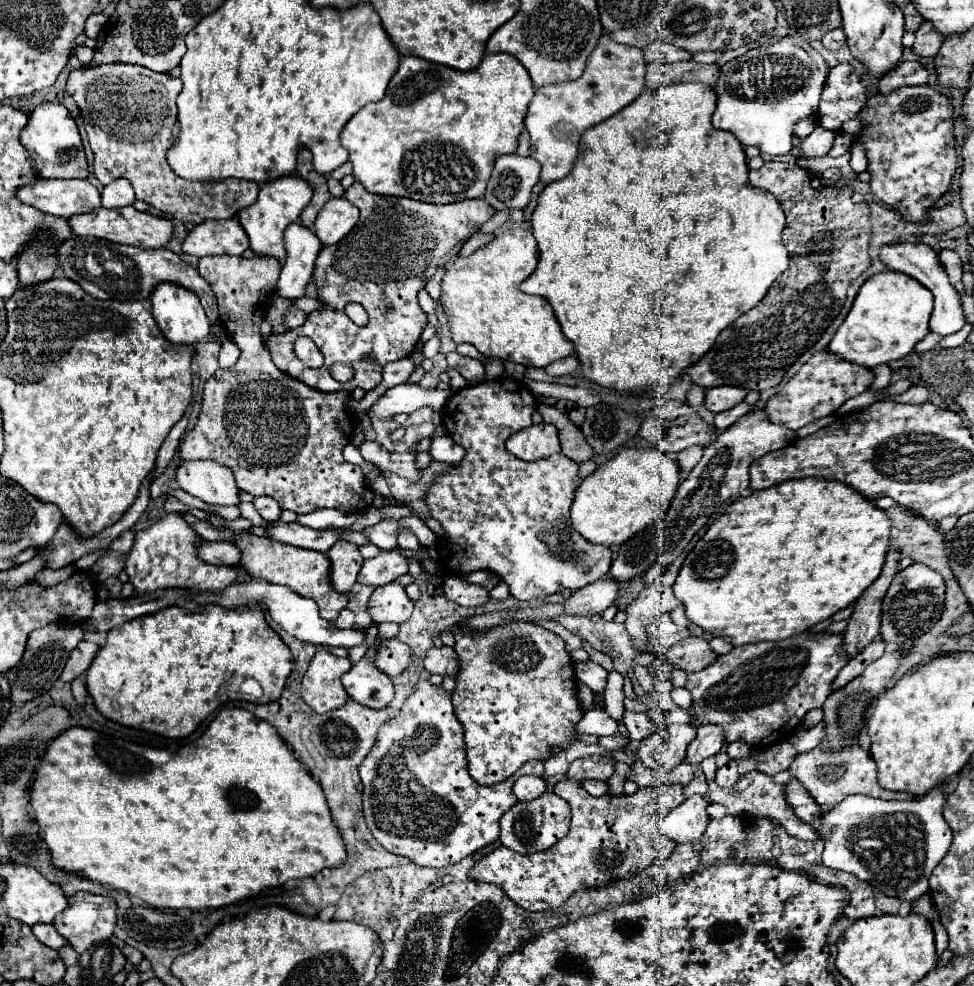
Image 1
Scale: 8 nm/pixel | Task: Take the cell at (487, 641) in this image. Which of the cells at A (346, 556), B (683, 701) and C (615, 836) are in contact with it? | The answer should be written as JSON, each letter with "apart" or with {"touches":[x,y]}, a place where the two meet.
{"A":"apart","B":"apart","C":"apart"}

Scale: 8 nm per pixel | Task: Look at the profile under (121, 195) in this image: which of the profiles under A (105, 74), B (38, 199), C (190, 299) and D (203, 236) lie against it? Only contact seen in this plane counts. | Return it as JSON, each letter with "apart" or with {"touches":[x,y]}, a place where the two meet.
{"A":{"touches":[124,178]},"B":{"touches":[101,197]},"C":"apart","D":"apart"}

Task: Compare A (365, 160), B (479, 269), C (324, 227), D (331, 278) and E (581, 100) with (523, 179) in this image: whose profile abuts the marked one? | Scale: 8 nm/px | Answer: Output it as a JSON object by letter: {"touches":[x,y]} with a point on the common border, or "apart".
{"A":{"touches":[492,170]},"B":"apart","C":"apart","D":{"touches":[489,204]},"E":{"touches":[539,163]}}

